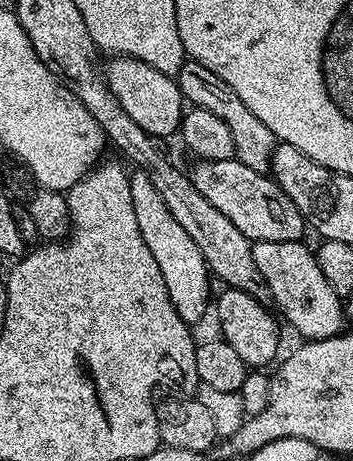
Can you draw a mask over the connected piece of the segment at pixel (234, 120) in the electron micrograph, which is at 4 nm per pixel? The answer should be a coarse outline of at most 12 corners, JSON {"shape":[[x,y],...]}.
{"shape":[[187,60],[189,104],[227,125],[237,162],[267,172],[278,143],[236,93]]}

